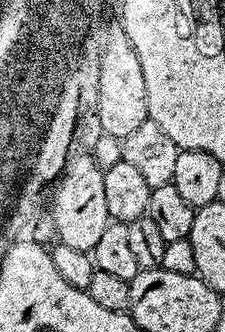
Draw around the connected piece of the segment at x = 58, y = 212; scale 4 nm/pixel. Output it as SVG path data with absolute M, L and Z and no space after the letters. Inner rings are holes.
M87 152L69 156L60 176L50 189L50 213L59 244L88 253L98 243L99 236L109 223L104 191L104 169ZM52 201L52 205L51 205Z

